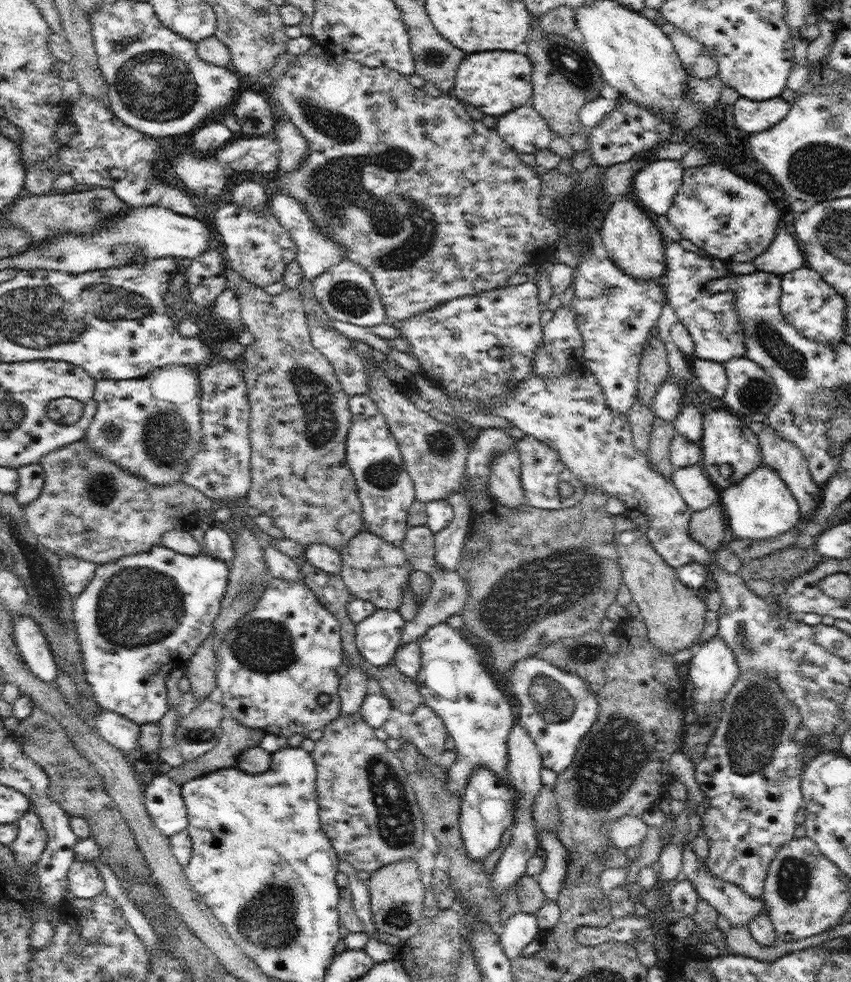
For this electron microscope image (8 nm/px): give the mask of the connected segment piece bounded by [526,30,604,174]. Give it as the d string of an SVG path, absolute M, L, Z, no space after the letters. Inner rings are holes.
M538 30L538 38L528 42L526 56L532 60L534 66L534 108L544 117L544 120L550 125L554 135L560 135L568 138L572 134L578 133L586 136L588 146L578 154L573 160L574 171L582 174L584 170L593 164L593 158L590 150L590 134L582 128L578 115L584 103L600 97L600 90L604 84L600 69L585 48L572 42L567 36L557 36L556 34L547 34Z

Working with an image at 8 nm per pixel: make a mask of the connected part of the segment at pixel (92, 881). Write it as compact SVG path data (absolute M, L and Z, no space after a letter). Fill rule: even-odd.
M92 862L75 863L68 869L68 891L83 900L100 896L104 891L104 879Z

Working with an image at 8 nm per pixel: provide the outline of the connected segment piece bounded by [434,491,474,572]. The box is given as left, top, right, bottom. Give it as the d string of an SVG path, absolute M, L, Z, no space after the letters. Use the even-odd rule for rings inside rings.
M454 492L448 496L448 502L452 505L454 517L448 526L439 533L434 533L436 564L440 570L446 572L456 571L467 538L469 524L474 511L464 492Z

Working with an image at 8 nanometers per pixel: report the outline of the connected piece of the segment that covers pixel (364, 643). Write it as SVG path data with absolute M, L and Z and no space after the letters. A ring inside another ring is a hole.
M375 609L355 626L355 643L362 658L379 669L391 664L404 627L404 618L397 610Z

